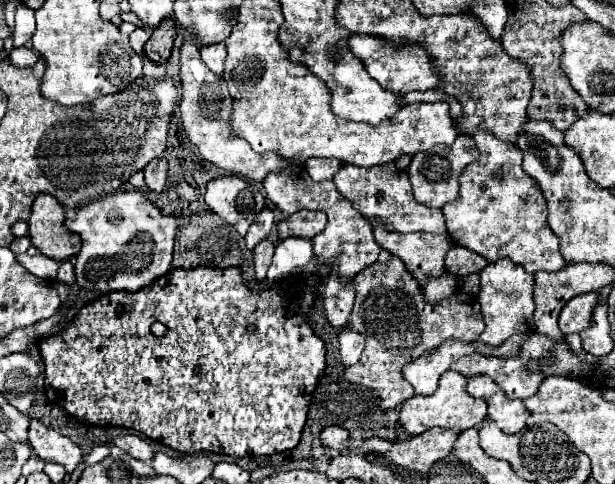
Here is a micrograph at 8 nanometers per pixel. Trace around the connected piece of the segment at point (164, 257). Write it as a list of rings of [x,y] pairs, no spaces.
[[[130,190],[130,192],[108,194],[100,200],[94,200],[92,204],[78,208],[76,220],[66,220],[66,228],[80,234],[82,238],[82,250],[74,260],[76,284],[80,288],[86,288],[96,294],[110,294],[116,290],[134,292],[144,286],[150,286],[156,278],[170,272],[172,246],[176,236],[176,218],[164,216],[156,206],[152,206],[146,192]]]

